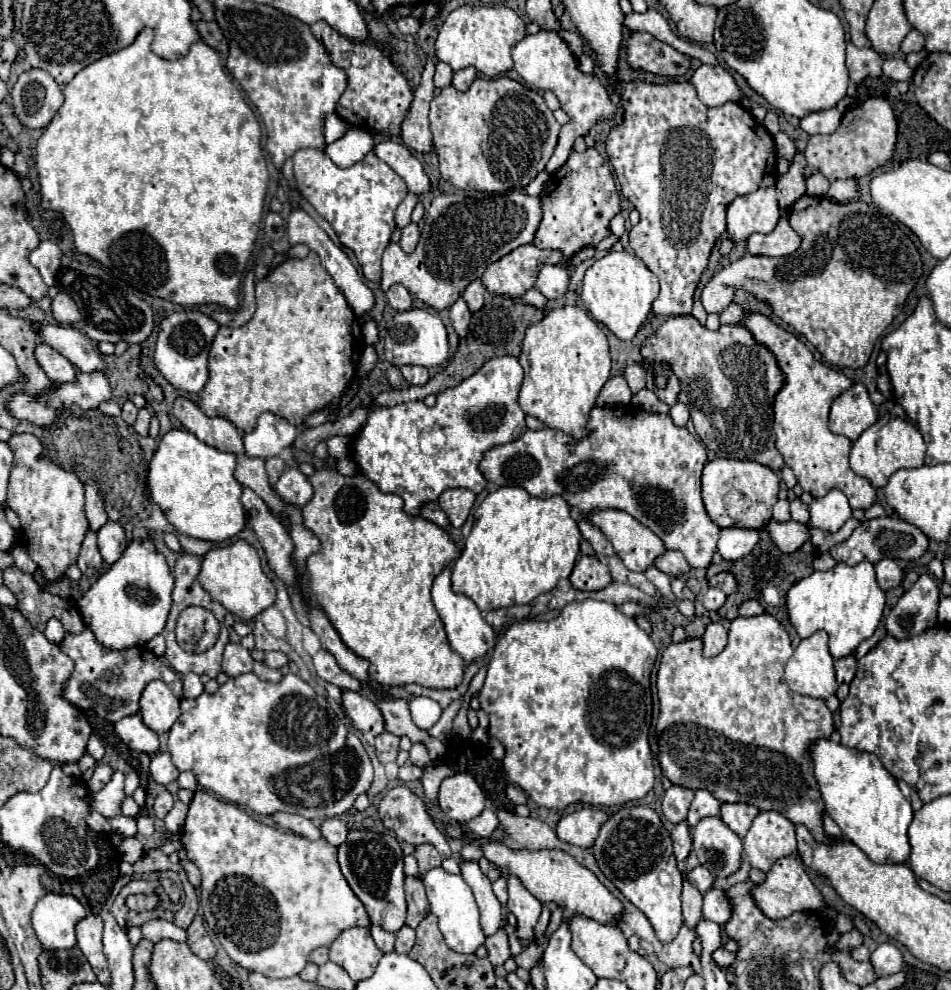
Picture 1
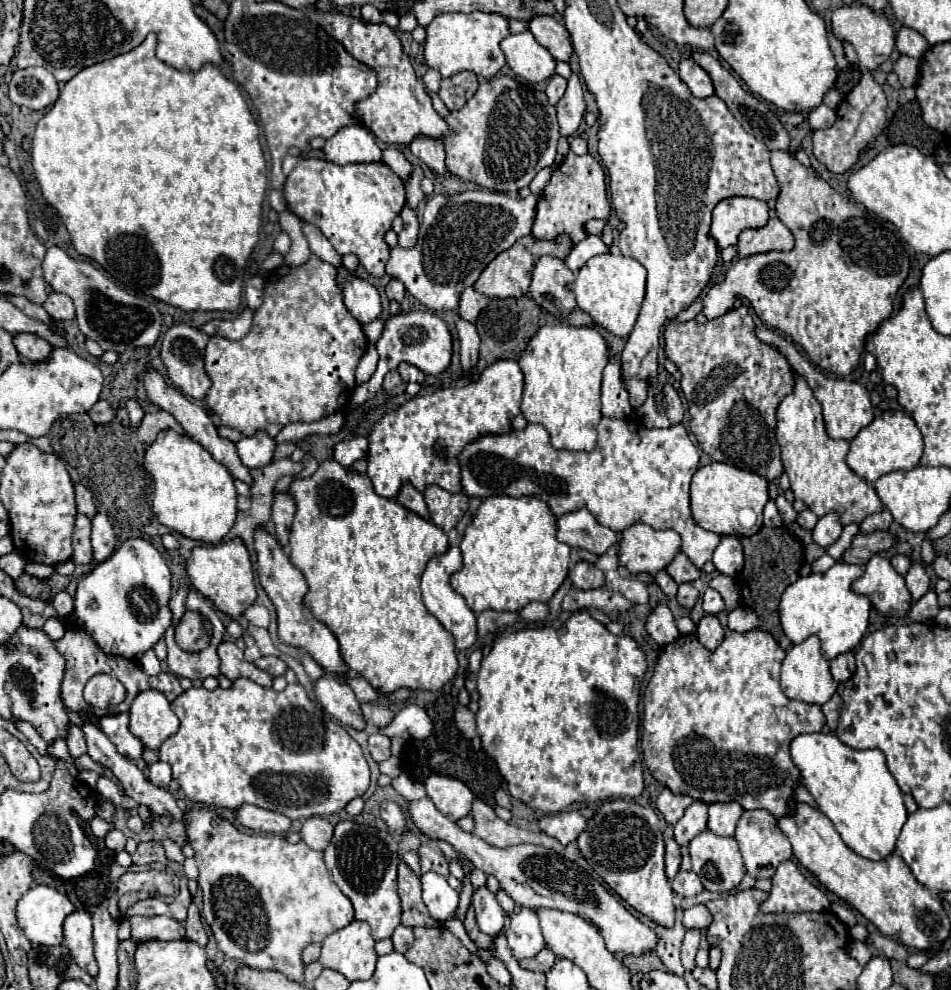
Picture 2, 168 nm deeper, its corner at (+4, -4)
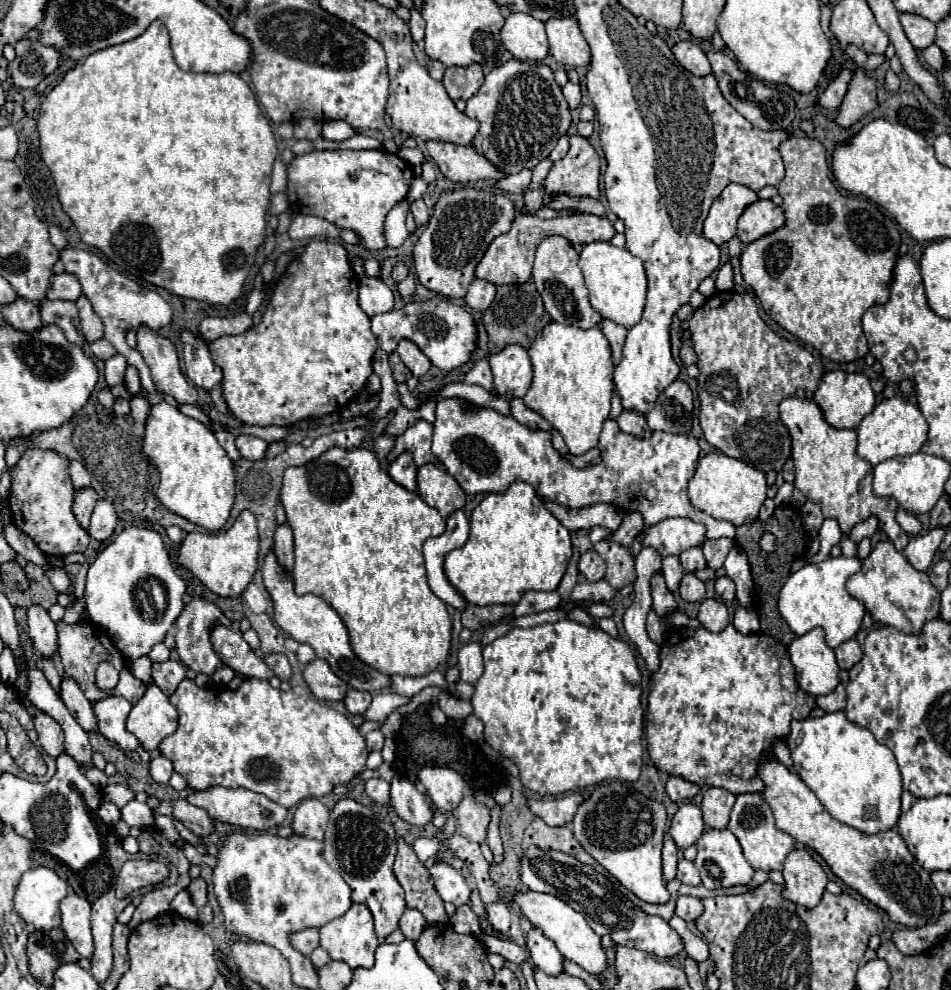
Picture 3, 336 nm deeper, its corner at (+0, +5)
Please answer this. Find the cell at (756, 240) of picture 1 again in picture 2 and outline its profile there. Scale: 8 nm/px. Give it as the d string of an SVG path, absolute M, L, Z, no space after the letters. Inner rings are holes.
M770 219L764 229L746 229L738 237L738 255L750 257L768 251L792 251L794 237L780 219Z

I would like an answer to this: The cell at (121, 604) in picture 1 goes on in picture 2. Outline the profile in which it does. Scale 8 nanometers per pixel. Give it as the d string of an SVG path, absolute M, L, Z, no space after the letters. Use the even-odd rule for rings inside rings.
M128 539L112 557L108 557L108 561L98 563L94 571L78 583L74 617L104 653L140 661L172 623L172 613L168 609L170 589L168 565L156 547L146 539Z

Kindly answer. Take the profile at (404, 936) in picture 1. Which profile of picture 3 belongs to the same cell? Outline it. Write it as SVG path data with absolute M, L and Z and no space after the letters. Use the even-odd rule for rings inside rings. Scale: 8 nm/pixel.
M408 908L408 910L402 914L402 918L400 918L400 930L402 930L402 934L404 934L408 940L416 940L426 926L428 926L428 922L426 922L426 918L422 916L420 910L410 910L410 908Z

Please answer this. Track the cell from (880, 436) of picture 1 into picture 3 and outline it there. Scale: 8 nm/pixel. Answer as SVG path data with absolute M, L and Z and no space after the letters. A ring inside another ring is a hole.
M894 396L894 398L884 398L880 404L876 404L874 410L862 418L856 434L858 434L858 454L872 466L876 466L888 458L918 452L926 442L928 424L914 402Z

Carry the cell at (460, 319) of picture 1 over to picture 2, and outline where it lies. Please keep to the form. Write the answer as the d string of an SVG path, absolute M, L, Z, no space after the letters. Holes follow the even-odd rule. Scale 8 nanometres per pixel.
M464 319L456 321L456 331L458 331L458 341L460 341L462 369L466 371L468 377L472 377L472 369L474 369L474 365L478 361L480 337L476 333L476 327L470 321L464 321Z

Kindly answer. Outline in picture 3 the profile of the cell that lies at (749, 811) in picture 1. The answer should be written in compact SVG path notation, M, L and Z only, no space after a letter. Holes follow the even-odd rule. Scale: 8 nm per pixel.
M708 788L702 796L702 818L706 828L726 828L736 796L724 788Z

